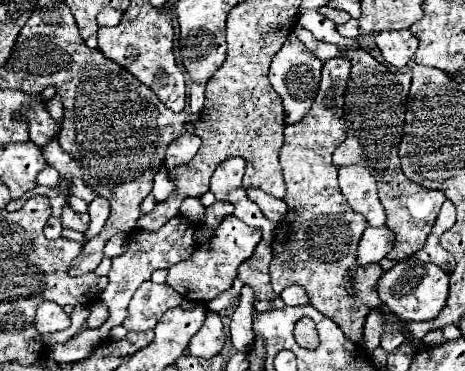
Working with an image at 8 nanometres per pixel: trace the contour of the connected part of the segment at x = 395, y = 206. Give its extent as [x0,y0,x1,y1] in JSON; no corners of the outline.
[295,27,445,261]

